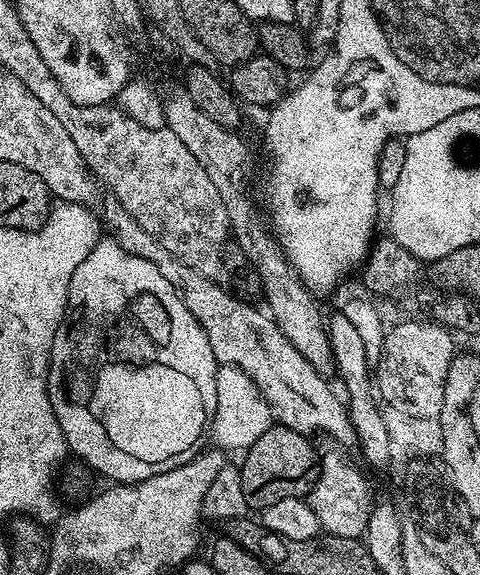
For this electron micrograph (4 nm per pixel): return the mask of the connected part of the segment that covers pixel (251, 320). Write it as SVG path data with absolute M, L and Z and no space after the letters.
M110 196L104 198L102 221L107 221L115 229L115 241L130 254L152 262L161 276L165 276L165 280L173 284L185 308L189 308L197 324L201 324L205 336L209 336L209 348L213 348L216 363L219 366L235 366L245 372L245 376L249 376L253 384L257 384L263 399L271 405L271 413L278 425L288 426L308 436L314 435L314 430L319 434L328 434L329 437L336 438L340 442L336 443L343 448L356 445L355 427L350 422L344 399L339 399L331 391L328 379L320 376L313 364L309 364L309 360L305 360L305 356L301 356L301 352L293 348L291 341L271 319L270 313L262 309L254 310L251 307L254 305L242 297L231 298L232 291L226 285L218 286L220 283L216 279L201 276L201 272L181 264L181 260L161 248L161 244L153 240L153 236L149 236L149 232L145 232L141 224L137 224L137 220L133 220L133 216L129 216L129 212L121 208L119 202Z

